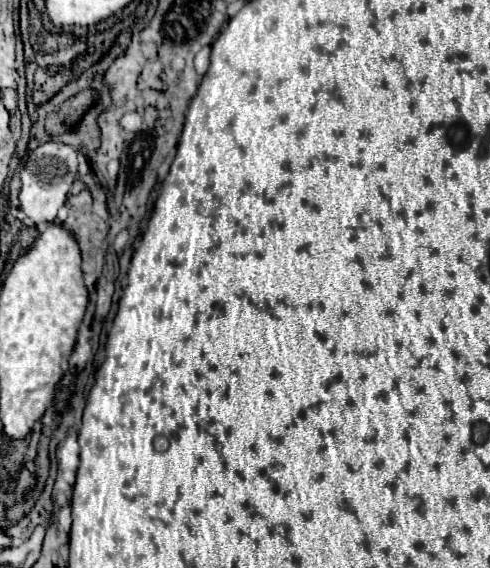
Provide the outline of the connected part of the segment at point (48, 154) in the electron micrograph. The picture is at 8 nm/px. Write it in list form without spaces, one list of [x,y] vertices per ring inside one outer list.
[[[45,142],[39,148],[35,148],[21,170],[21,216],[27,222],[27,226],[35,226],[39,222],[51,222],[57,218],[59,208],[69,200],[69,190],[71,184],[77,176],[77,166],[79,166],[79,152],[67,144],[59,142]]]

